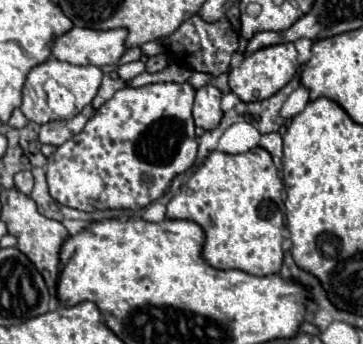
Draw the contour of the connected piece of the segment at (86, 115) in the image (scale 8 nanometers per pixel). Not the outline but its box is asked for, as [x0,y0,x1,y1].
[40,106,94,146]

